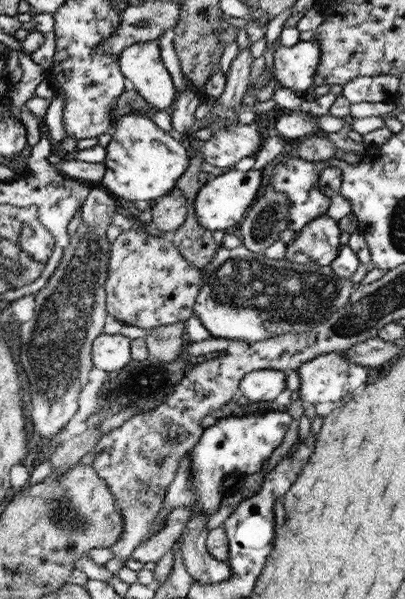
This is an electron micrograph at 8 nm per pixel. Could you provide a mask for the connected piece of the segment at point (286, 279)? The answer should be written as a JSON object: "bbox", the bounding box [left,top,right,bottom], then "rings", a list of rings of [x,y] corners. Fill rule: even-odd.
{"bbox":[193,244,355,344],"rings":[[[243,244],[233,249],[220,247],[213,259],[201,269],[202,285],[193,305],[193,312],[201,319],[211,337],[241,339],[248,344],[271,339],[283,333],[303,333],[328,321],[345,307],[355,291],[350,279],[339,277],[331,266],[293,263],[289,260],[267,258],[263,253],[251,252]]]}

